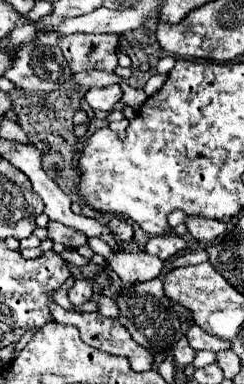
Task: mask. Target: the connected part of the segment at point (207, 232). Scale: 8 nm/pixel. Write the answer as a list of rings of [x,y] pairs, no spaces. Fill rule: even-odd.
[[[187,217],[185,221],[187,231],[205,243],[213,243],[219,235],[225,233],[227,225],[223,221],[215,221],[215,219],[205,219],[205,217]]]

